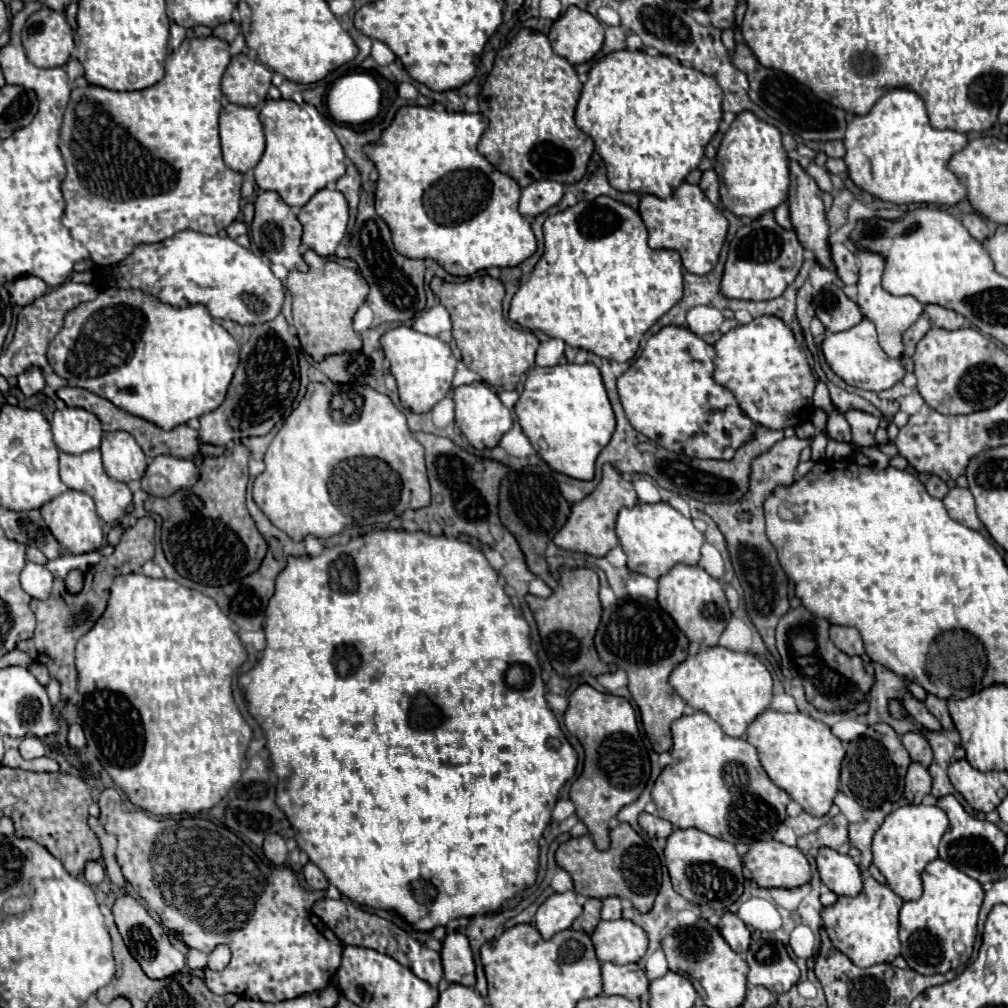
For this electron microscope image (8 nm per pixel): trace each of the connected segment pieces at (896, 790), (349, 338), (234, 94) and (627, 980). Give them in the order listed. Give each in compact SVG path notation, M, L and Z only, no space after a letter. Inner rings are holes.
M888 724L868 726L866 734L850 742L846 748L846 764L850 768L848 782L842 788L864 808L900 808L906 806L904 776L910 766L910 756L900 742L900 736Z
M314 250L302 254L308 264L308 272L290 272L286 278L286 288L292 296L292 318L298 330L298 340L304 352L308 352L314 362L340 352L354 352L362 348L360 336L352 328L354 312L364 304L368 296L368 284L362 276L338 264L332 258L322 258Z
M246 54L234 56L222 78L222 92L226 98L246 108L258 108L266 100L270 86L272 70L250 60Z
M612 962L602 964L602 994L604 996L624 996L628 1000L638 1000L648 992L648 978L638 964L616 966Z

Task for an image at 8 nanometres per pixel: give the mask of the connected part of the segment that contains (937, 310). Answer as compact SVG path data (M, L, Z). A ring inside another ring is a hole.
M928 304L928 306L924 308L924 312L926 312L926 316L932 320L932 324L934 324L936 328L958 330L958 328L962 328L962 326L966 324L966 320L964 320L960 314L956 314L954 310L946 310L946 308L942 308L942 306L936 306L936 304Z

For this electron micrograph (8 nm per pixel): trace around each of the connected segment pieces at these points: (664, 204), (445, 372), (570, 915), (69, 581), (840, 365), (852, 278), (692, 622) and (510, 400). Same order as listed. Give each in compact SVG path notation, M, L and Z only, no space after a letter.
M682 182L670 198L656 198L652 194L640 196L642 220L648 228L650 248L668 248L676 250L682 258L682 266L692 274L706 274L714 268L720 248L726 240L728 220L716 206L704 196L696 184Z
M398 326L380 338L384 356L390 362L390 372L396 378L400 402L412 412L428 412L436 402L440 402L452 388L452 378L456 372L456 358L450 346L434 336L420 334L408 326Z
M574 890L552 894L536 912L536 928L544 940L550 940L554 934L572 926L572 922L580 916L582 906L578 902L578 894Z
M72 570L66 576L66 586L70 592L80 592L82 590L82 582L84 582L84 572L82 570Z
M864 318L860 324L856 324L850 330L828 334L822 342L822 354L834 374L838 374L846 384L862 390L876 390L876 392L886 390L892 388L896 382L900 382L904 376L902 362L882 352L876 338L876 328L868 318Z
M834 244L832 246L832 262L834 262L834 268L836 268L836 274L838 278L850 286L850 284L856 284L858 282L858 258L856 254L844 246L844 244Z
M676 564L670 572L658 578L658 604L672 616L688 640L698 642L704 648L718 644L718 638L732 616L722 584L706 570L686 564Z
M472 382L466 386L458 386L458 388L454 388L454 396L452 396L454 410L456 410L456 424L474 448L478 448L478 450L494 448L500 442L500 438L514 424L510 410L518 402L518 398L520 398L518 392L498 392L498 396L496 396L494 390L490 386L486 386L484 382Z

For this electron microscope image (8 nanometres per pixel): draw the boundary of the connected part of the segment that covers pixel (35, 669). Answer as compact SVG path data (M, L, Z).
M32 662L32 664L28 666L28 670L34 674L34 678L36 678L40 684L48 684L48 682L50 682L50 674L48 674L46 666L42 666L42 664L38 664L38 662Z

